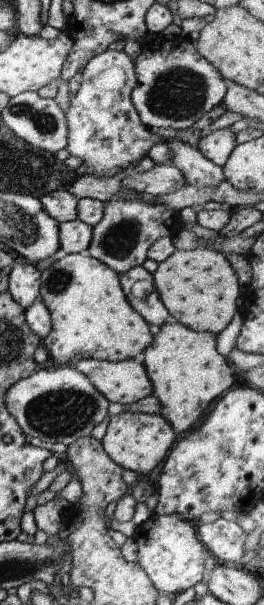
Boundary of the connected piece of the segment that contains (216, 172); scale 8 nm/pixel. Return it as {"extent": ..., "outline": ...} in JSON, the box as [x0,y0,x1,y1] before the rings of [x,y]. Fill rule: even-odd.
{"extent":[168,140,225,187],"outline":[[[175,140],[168,143],[173,151],[172,161],[188,181],[187,185],[207,187],[220,185],[225,180],[221,166],[209,161],[199,150],[184,140]]]}

